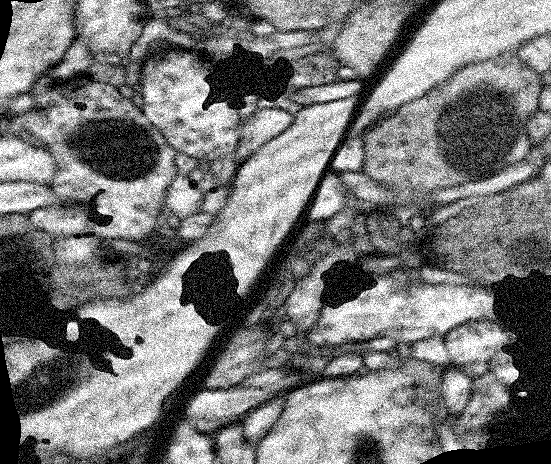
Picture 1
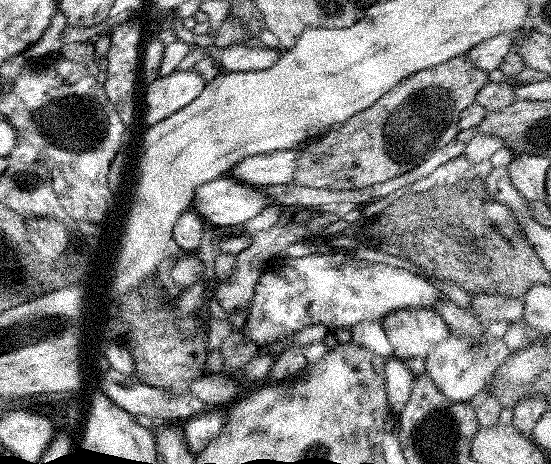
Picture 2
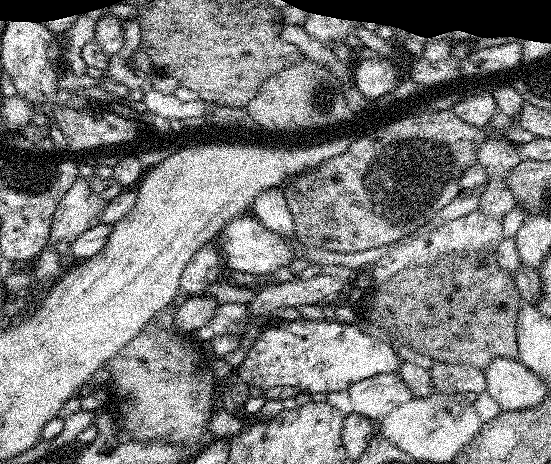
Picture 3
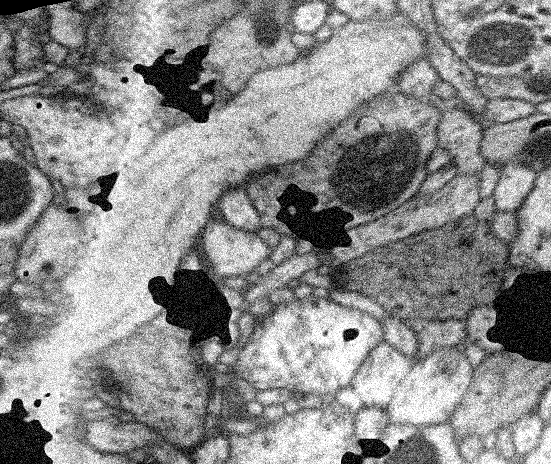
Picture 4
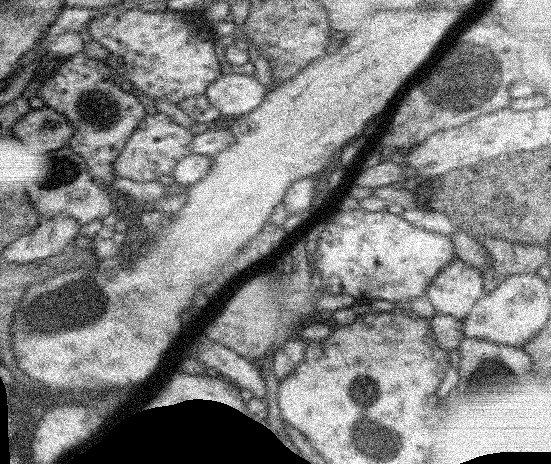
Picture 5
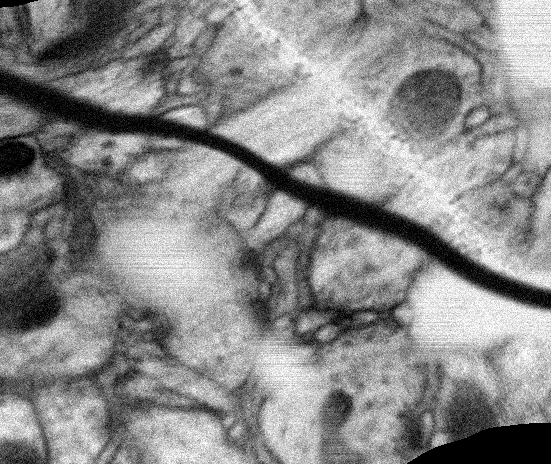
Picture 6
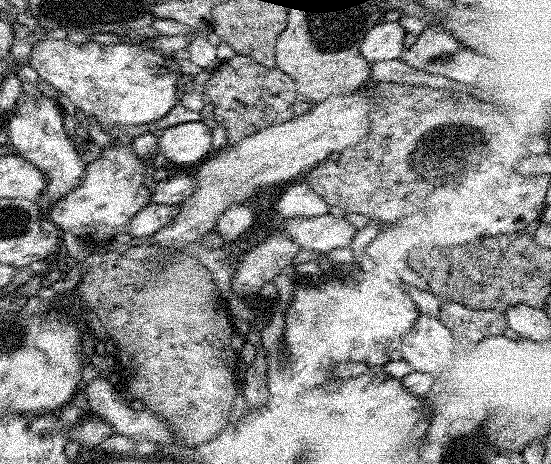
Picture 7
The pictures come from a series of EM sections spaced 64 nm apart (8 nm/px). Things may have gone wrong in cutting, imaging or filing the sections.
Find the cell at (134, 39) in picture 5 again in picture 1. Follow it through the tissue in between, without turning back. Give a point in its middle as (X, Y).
(194, 107)

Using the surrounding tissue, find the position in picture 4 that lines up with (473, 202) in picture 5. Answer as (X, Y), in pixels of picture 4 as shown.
(385, 282)

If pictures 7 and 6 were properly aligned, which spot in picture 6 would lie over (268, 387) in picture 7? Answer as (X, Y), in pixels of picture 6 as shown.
(294, 329)

